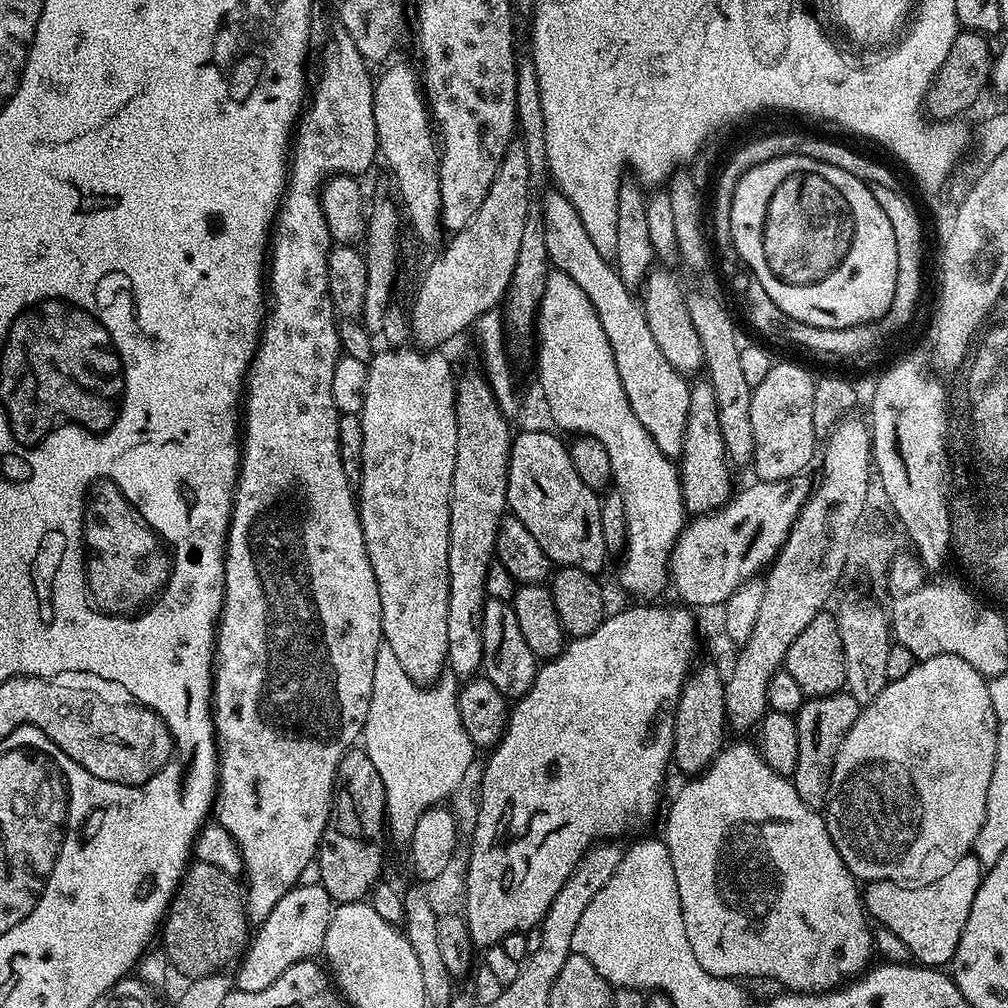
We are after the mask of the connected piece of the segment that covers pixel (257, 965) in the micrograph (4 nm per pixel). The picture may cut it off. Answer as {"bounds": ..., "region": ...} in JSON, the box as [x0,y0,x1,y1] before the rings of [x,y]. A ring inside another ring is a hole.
{"bounds":[234,883,334,992],"region":[[[319,883],[314,885],[297,884],[282,898],[278,906],[266,914],[266,918],[255,929],[250,943],[238,960],[240,969],[234,972],[234,988],[237,992],[257,992],[278,982],[290,966],[300,960],[310,960],[321,955],[326,930],[330,926],[334,902],[330,894]]]}

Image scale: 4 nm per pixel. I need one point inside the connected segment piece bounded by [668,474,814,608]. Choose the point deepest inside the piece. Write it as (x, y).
(717, 552)

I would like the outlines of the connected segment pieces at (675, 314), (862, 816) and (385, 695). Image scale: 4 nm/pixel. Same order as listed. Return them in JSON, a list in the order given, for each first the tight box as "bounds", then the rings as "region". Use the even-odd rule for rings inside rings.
[{"bounds":[642,268,703,374],"region":[[[654,268],[649,271],[642,286],[642,305],[648,327],[662,355],[666,356],[668,362],[680,373],[691,374],[690,372],[703,367],[703,347],[690,319],[685,289],[682,290],[669,272],[671,271],[666,268]]]},{"bounds":[822,654,996,886],"region":[[[942,654],[929,660],[916,663],[906,674],[897,680],[889,680],[888,685],[874,698],[874,702],[863,705],[860,717],[850,726],[846,738],[836,752],[836,761],[832,767],[832,777],[828,787],[828,799],[822,815],[830,838],[842,854],[842,862],[851,870],[852,875],[860,882],[874,880],[893,880],[895,884],[919,886],[938,882],[958,858],[969,855],[973,851],[978,830],[982,830],[982,822],[986,818],[986,798],[990,794],[990,778],[994,774],[996,761],[996,715],[994,702],[990,698],[988,680],[970,662],[962,662],[962,658]]]},{"bounds":[362,642,474,846],"region":[[[381,642],[374,658],[374,690],[370,710],[366,710],[362,747],[382,778],[387,831],[391,839],[393,836],[401,846],[407,845],[426,810],[443,805],[447,801],[444,799],[463,782],[472,764],[474,745],[470,742],[470,734],[466,734],[466,726],[462,726],[462,714],[458,714],[457,677],[444,674],[439,680],[421,686],[406,674],[394,650]]]}]

